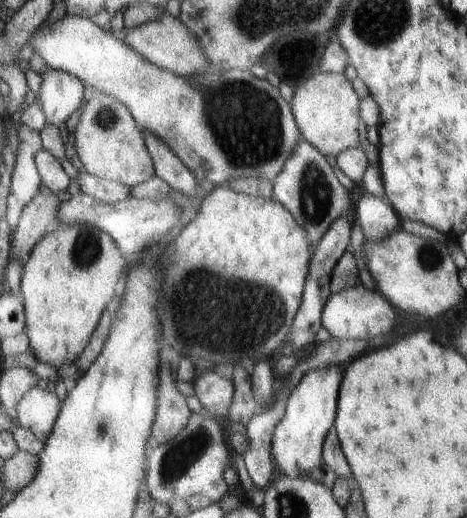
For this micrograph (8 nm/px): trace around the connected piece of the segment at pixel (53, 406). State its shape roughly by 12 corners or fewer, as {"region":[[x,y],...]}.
{"region":[[36,385],[18,405],[20,425],[48,440],[64,404]]}

